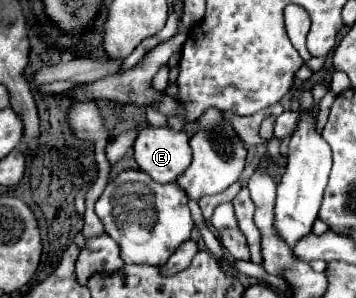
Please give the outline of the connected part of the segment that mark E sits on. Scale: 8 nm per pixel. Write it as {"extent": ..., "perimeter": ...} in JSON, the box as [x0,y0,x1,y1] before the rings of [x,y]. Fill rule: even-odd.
{"extent":[135,127,191,183],"perimeter":[[[147,127],[137,135],[135,161],[157,183],[173,183],[191,163],[189,135],[167,127]]]}

